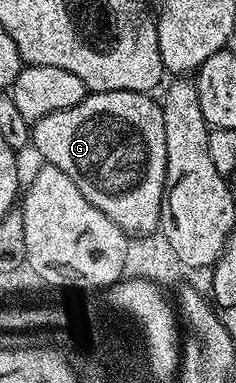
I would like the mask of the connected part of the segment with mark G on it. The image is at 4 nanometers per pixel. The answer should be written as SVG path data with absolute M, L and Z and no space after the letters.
M103 91L89 93L75 107L55 111L32 122L31 145L41 152L41 161L59 167L92 205L99 207L126 235L158 232L161 201L165 198L167 175L167 135L163 135L163 111L148 93Z

